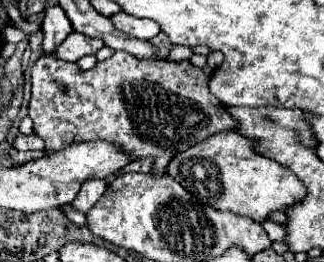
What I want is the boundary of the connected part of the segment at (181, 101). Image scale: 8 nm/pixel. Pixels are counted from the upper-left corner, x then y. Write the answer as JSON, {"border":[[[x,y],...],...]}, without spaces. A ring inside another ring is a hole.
{"border":[[[115,51],[113,57],[97,63],[93,69],[89,71],[81,71],[75,63],[69,63],[69,61],[63,61],[63,59],[55,59],[55,57],[49,57],[49,55],[41,55],[37,59],[37,63],[33,65],[31,69],[31,103],[29,103],[29,117],[33,119],[35,123],[35,133],[45,141],[45,155],[53,155],[61,149],[65,149],[67,145],[73,145],[73,143],[81,143],[81,141],[109,141],[113,145],[117,145],[123,153],[127,153],[129,157],[133,159],[153,159],[153,167],[149,171],[149,175],[167,175],[167,165],[171,163],[171,159],[181,153],[181,151],[187,151],[189,147],[193,147],[195,143],[201,143],[205,141],[207,137],[211,135],[217,135],[221,131],[233,131],[239,127],[239,123],[223,109],[221,101],[211,93],[209,89],[209,77],[203,73],[201,67],[195,67],[191,61],[167,61],[167,59],[157,59],[157,61],[145,61],[145,59],[137,59],[135,55],[127,53],[127,51]]]}

